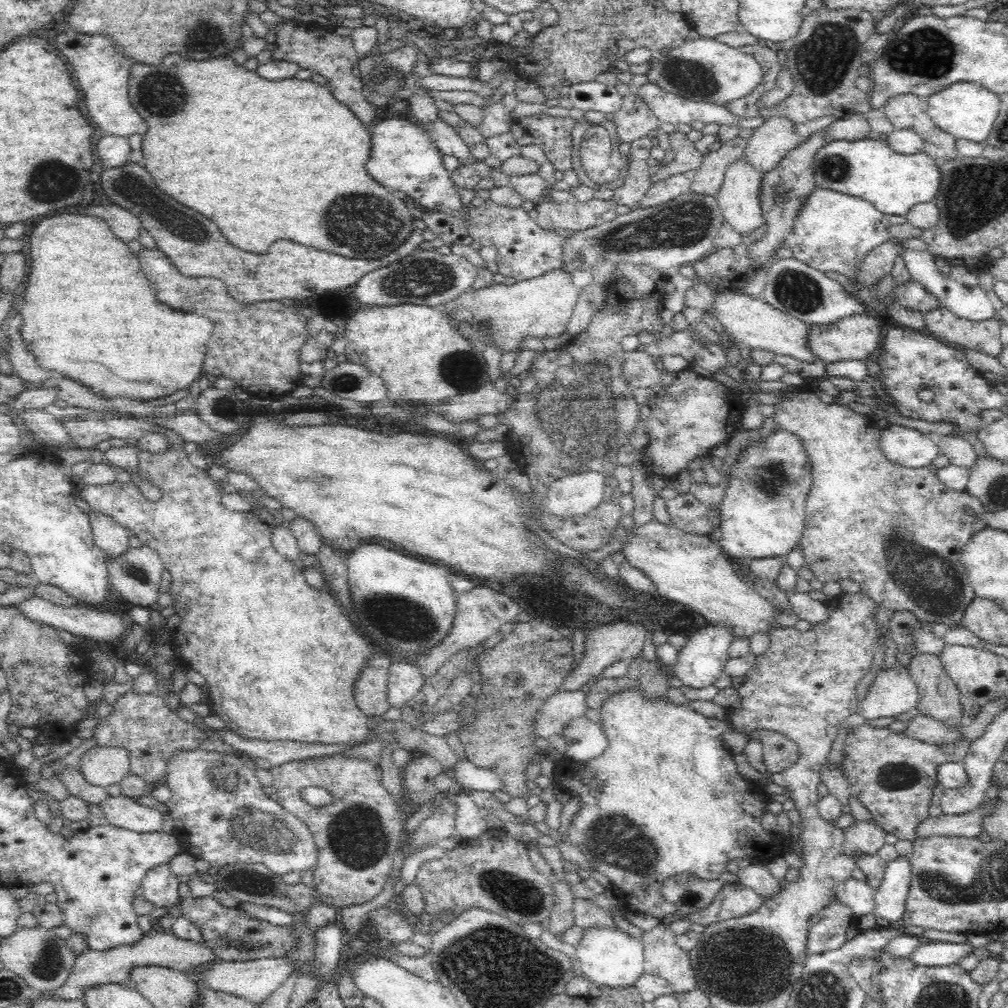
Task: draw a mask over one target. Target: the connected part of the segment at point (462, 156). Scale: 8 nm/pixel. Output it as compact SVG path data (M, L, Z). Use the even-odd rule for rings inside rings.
M436 119L432 124L422 124L421 126L442 154L454 156L461 165L473 161L470 154L471 148L458 135L454 127L444 123L441 119Z

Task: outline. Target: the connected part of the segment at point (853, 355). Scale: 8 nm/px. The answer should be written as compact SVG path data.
M864 312L845 316L830 324L811 325L808 345L810 351L824 362L838 362L842 360L868 361L879 351L879 339L882 336L880 327L881 316L874 312Z

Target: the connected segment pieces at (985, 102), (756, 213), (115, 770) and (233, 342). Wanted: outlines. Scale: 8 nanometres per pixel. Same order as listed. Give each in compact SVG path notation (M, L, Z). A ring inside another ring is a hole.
M966 81L950 84L946 88L931 94L927 99L927 113L934 124L954 138L982 142L991 133L994 121L998 118L999 95L988 90L984 85Z
M740 156L726 166L722 186L715 194L726 223L741 236L763 228L758 199L760 178L761 172Z
M90 748L80 758L79 772L94 786L118 784L130 774L128 752L124 748Z
M142 250L139 254L140 267L146 274L156 298L172 308L186 308L200 316L209 318L214 325L213 334L206 346L207 354L203 362L203 370L217 378L231 378L237 386L250 393L256 401L266 402L271 399L290 394L298 389L304 374L300 371L300 350L308 339L306 324L309 318L304 317L298 308L284 305L281 301L258 301L240 304L230 296L222 280L211 277L186 277L160 250Z

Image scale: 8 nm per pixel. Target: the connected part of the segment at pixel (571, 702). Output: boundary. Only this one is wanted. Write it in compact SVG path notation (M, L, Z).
M559 691L552 694L541 706L536 709L538 713L535 715L535 722L533 723L533 733L538 737L549 742L553 749L557 749L561 757L566 751L566 744L563 738L563 731L565 725L573 719L585 717L584 710L587 708L585 699L587 694L576 691Z

